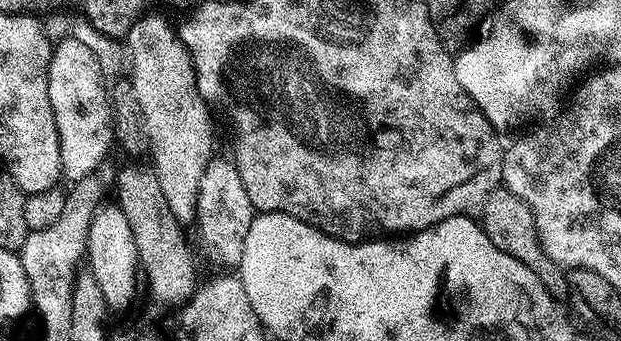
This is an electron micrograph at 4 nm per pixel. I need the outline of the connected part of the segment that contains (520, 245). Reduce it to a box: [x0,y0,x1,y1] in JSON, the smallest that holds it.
[478,188,570,300]

